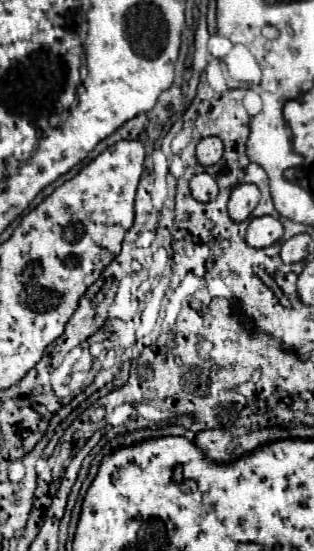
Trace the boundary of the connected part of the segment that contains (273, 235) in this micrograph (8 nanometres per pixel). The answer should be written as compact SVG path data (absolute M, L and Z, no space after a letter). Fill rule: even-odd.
M260 216L252 218L248 232L246 232L246 244L252 248L268 248L274 242L278 242L284 234L284 228L280 220L272 216Z

